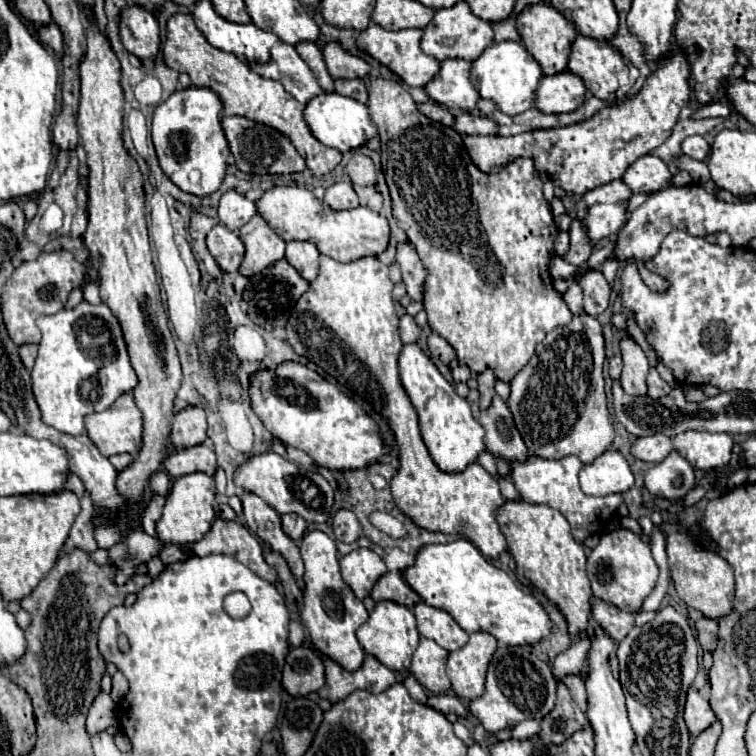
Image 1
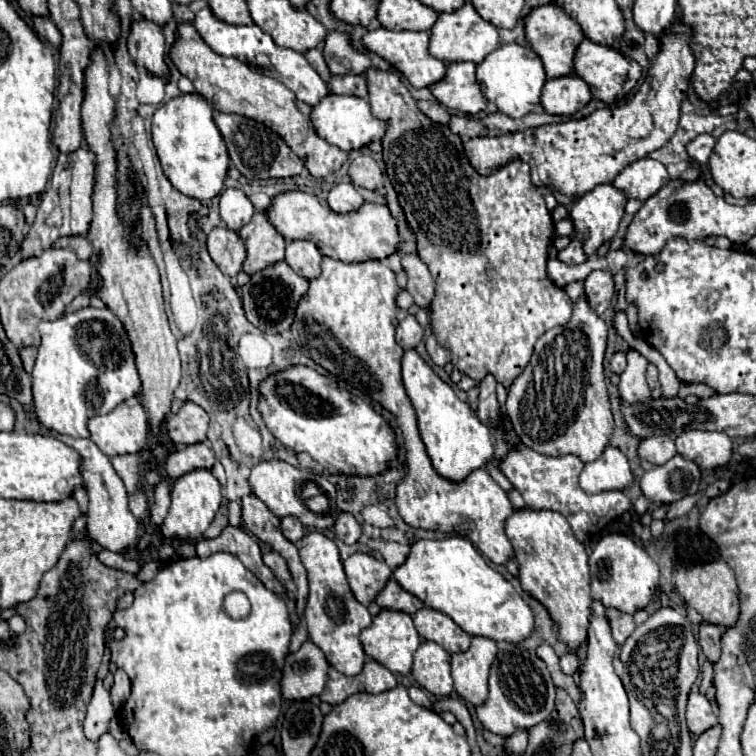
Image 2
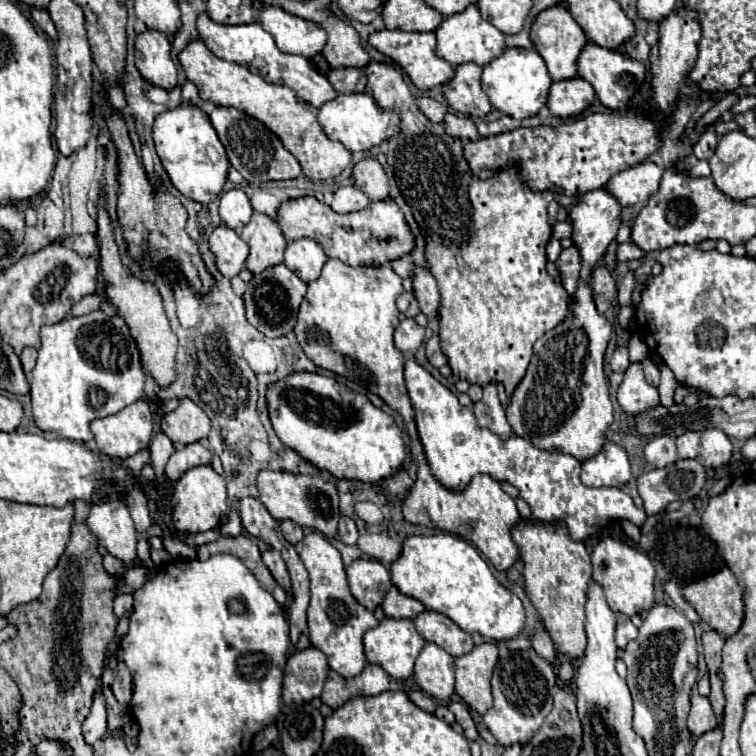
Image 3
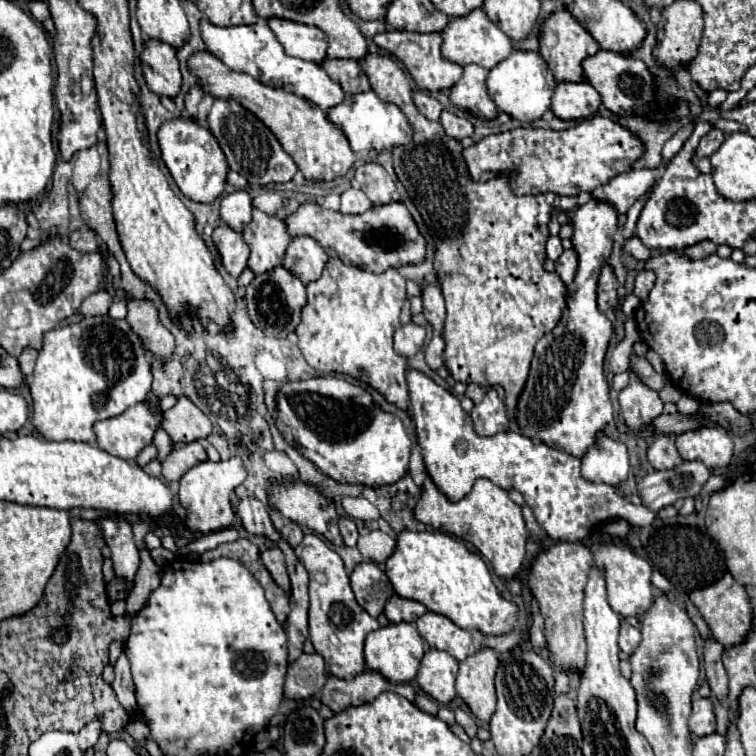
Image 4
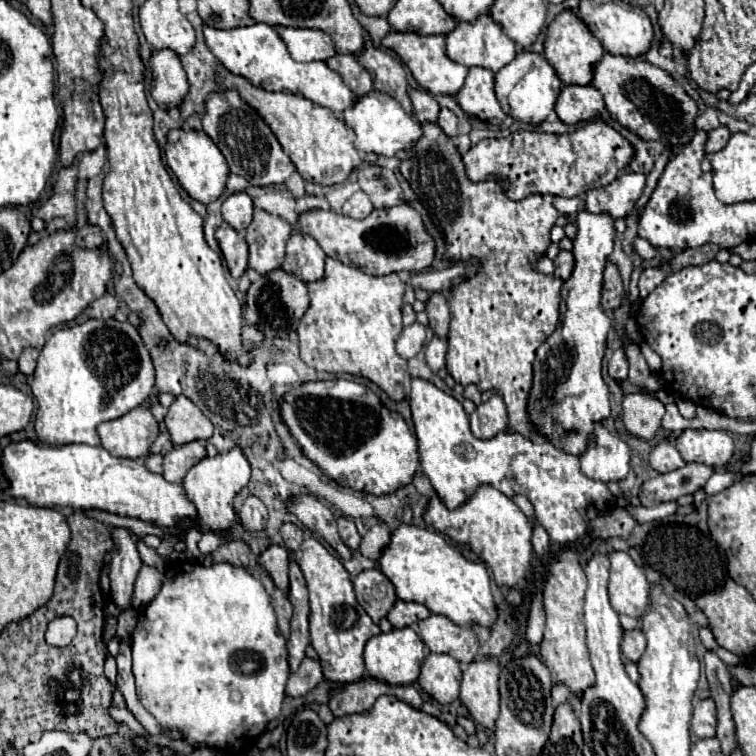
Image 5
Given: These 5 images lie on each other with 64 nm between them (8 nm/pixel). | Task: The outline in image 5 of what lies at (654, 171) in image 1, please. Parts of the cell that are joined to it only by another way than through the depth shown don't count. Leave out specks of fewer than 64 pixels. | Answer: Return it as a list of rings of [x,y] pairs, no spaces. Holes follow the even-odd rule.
[[[624,172],[612,184],[588,190],[584,208],[594,212],[608,212],[614,218],[628,216],[634,208],[634,202],[640,198],[646,186],[646,174]]]

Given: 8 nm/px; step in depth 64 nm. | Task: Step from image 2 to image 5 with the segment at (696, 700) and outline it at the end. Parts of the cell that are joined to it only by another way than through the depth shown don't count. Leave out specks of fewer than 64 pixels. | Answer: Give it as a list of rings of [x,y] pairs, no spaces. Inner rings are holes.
[[[712,698],[698,700],[694,704],[690,728],[698,738],[712,738],[716,734],[716,706]]]

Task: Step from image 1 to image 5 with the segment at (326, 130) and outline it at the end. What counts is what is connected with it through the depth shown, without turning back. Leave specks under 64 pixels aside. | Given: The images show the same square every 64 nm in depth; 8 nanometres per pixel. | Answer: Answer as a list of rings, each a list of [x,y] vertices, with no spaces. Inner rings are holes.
[[[372,90],[370,94],[364,94],[362,98],[356,98],[356,102],[350,108],[340,112],[340,118],[356,134],[356,140],[354,140],[356,150],[374,152],[380,156],[396,156],[398,150],[410,148],[422,136],[420,122],[414,116],[406,114],[392,96],[376,90]]]

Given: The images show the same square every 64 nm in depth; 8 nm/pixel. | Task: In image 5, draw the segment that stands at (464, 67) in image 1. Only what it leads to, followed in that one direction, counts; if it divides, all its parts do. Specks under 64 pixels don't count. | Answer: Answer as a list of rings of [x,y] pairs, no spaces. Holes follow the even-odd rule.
[[[472,66],[468,70],[468,76],[462,84],[462,88],[456,92],[458,106],[484,122],[500,124],[506,114],[500,108],[500,102],[494,96],[494,72],[486,68]]]

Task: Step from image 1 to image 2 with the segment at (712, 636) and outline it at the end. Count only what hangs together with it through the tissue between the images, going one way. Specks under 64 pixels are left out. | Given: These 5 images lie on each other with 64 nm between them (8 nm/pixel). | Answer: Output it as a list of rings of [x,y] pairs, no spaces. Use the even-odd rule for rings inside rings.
[[[700,624],[700,646],[702,646],[702,652],[704,656],[710,660],[710,662],[716,662],[720,658],[720,636],[722,636],[724,628],[722,626],[716,626],[716,624]]]

